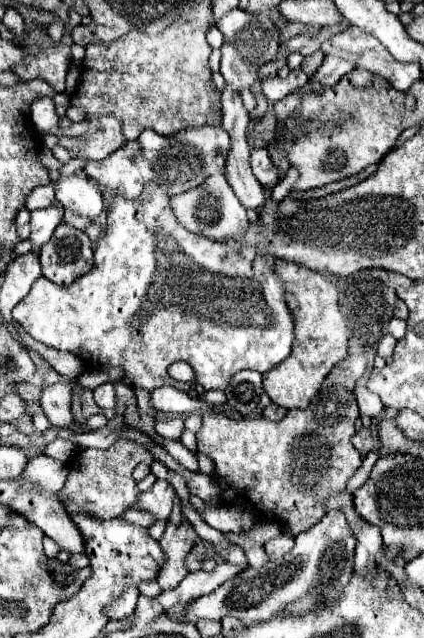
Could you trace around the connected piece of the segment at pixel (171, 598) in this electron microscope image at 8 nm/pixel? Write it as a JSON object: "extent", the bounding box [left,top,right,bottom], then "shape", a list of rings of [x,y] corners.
{"extent":[154,561,242,609],"shape":[[[220,561],[212,573],[206,573],[206,571],[188,573],[176,589],[162,591],[154,599],[158,599],[158,603],[164,609],[170,609],[176,603],[184,603],[184,601],[190,601],[194,597],[202,597],[206,593],[212,593],[216,587],[220,587],[224,581],[232,579],[240,571],[242,571],[240,567],[234,567],[234,565],[226,563],[226,561]]]}

